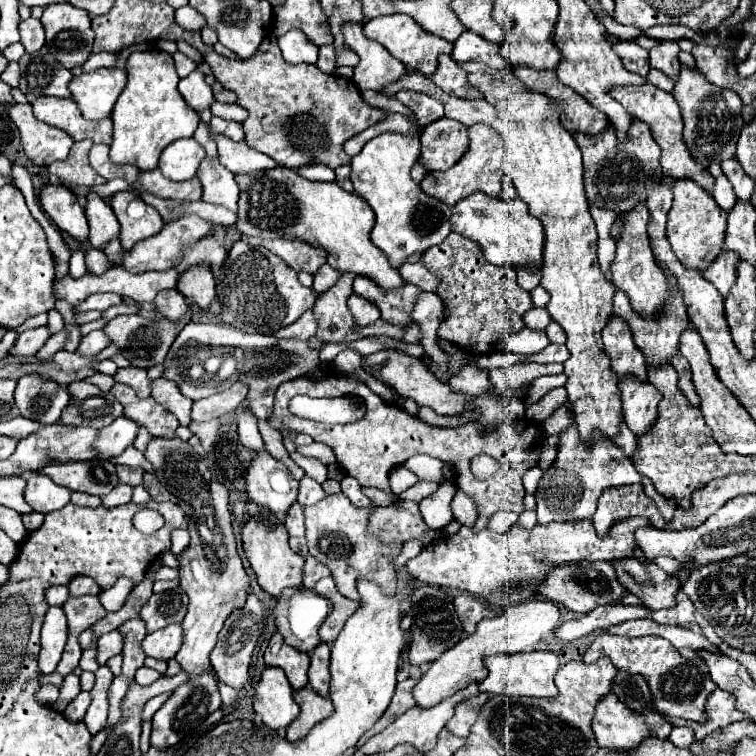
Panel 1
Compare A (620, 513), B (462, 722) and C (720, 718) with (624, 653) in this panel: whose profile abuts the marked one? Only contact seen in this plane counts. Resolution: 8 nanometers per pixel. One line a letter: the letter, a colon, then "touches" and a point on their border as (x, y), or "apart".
A: apart
B: apart
C: touches (692, 719)

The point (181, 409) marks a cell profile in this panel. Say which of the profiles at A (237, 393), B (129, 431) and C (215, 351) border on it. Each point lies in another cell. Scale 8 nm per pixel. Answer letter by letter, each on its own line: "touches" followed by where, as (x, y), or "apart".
A: touches (190, 412)
B: apart
C: touches (178, 387)

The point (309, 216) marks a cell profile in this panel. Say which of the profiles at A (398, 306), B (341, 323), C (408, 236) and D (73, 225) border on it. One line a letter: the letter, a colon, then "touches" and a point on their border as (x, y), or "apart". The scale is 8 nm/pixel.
A: touches (377, 284)
B: touches (347, 272)
C: touches (372, 229)
D: apart

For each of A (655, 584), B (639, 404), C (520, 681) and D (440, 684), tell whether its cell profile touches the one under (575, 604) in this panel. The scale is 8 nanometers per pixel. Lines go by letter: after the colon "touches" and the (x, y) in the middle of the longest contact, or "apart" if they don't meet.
A: touches (618, 577)
B: apart
C: apart
D: touches (551, 601)

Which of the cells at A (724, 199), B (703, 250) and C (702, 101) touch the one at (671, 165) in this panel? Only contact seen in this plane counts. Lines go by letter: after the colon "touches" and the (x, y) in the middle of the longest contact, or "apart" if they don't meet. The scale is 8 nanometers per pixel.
A: touches (713, 180)
B: touches (692, 181)
C: touches (683, 139)

